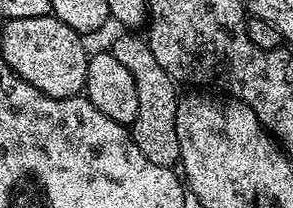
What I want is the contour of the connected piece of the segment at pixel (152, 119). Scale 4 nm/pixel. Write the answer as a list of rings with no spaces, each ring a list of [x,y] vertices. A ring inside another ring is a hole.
[[[122,33],[110,44],[110,50],[134,77],[134,85],[138,89],[138,117],[130,125],[132,140],[142,149],[142,157],[154,165],[175,168],[180,162],[180,146],[178,145],[178,84],[175,79],[158,65],[154,53],[150,53],[147,38],[140,39],[136,33]]]

